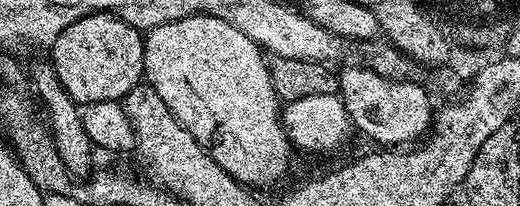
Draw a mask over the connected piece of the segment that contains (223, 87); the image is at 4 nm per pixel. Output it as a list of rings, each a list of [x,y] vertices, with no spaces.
[[[181,17],[167,25],[149,30],[144,37],[144,77],[156,95],[168,103],[168,111],[216,159],[228,175],[251,190],[274,185],[290,169],[292,146],[282,123],[280,100],[273,87],[271,66],[263,50],[248,39],[244,31],[236,31],[232,23],[215,17]]]

